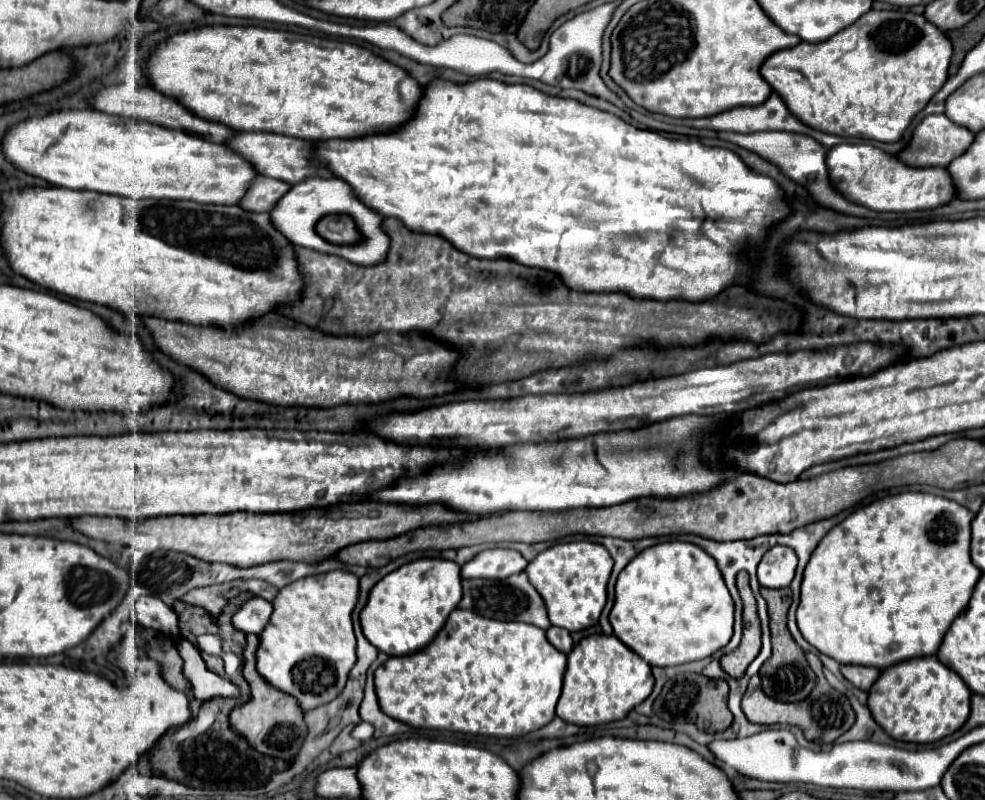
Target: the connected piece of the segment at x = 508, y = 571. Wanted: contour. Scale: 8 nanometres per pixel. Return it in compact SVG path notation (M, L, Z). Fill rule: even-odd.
M486 549L462 565L462 579L506 579L522 573L528 561L514 549Z

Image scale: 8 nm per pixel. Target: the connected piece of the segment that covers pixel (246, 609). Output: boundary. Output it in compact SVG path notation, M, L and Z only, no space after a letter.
M254 597L240 607L240 611L234 615L232 623L236 629L240 629L244 633L258 635L268 625L272 611L274 611L274 607L270 601L266 601L262 597Z

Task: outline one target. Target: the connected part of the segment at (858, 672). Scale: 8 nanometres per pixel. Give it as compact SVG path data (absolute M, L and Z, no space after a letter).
M842 665L842 675L858 689L870 691L874 681L880 675L880 669L876 667L862 667L862 665Z

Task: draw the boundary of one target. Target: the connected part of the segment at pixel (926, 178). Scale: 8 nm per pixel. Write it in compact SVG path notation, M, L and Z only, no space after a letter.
M838 145L832 147L826 165L830 169L830 179L836 189L850 201L866 205L874 211L924 211L936 209L940 205L956 199L956 187L948 169L944 167L910 167L896 155L880 151L870 145Z

